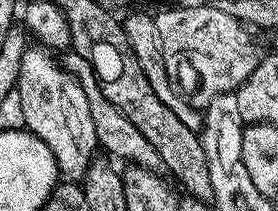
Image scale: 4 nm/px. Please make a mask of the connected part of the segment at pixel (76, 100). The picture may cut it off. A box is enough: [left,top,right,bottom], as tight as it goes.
[17,46,97,178]

